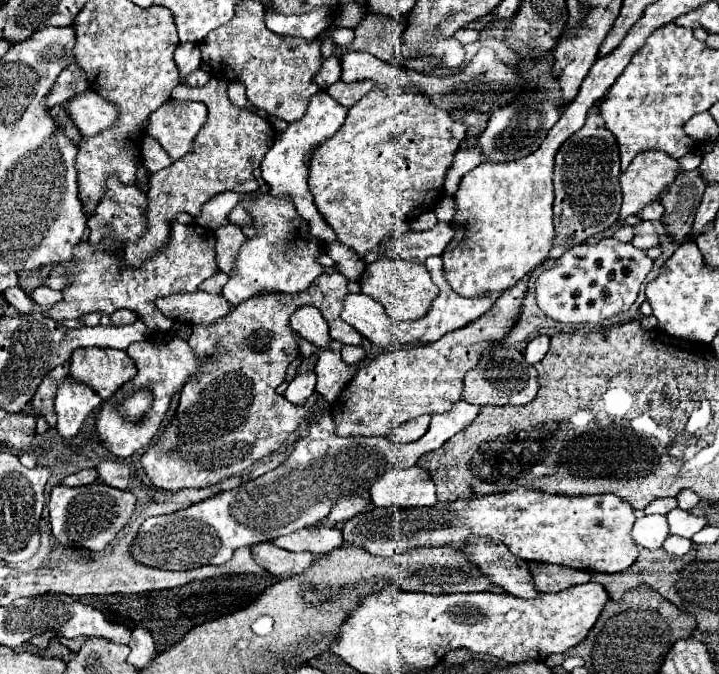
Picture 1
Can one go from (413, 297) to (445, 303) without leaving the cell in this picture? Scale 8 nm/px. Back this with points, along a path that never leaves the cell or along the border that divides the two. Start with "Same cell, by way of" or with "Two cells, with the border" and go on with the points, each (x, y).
Two cells, with the border (407, 321), (417, 320), (419, 317), (426, 315), (433, 299), (436, 299), (439, 294), (439, 288), (433, 283), (430, 273), (424, 264)

